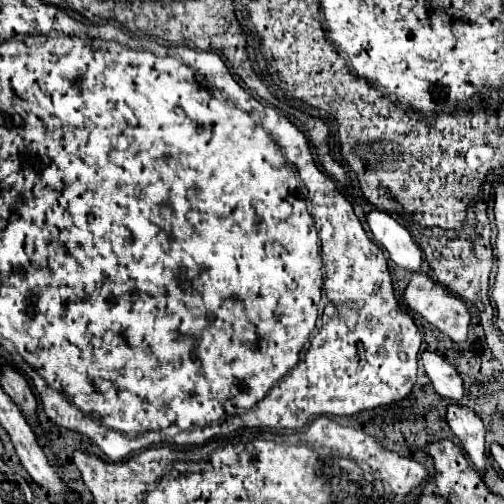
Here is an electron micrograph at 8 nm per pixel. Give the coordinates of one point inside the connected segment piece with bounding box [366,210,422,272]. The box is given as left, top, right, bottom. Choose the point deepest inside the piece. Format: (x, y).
(395, 239)

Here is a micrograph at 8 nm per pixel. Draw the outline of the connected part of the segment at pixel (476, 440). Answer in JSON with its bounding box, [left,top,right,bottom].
[446,404,486,472]

